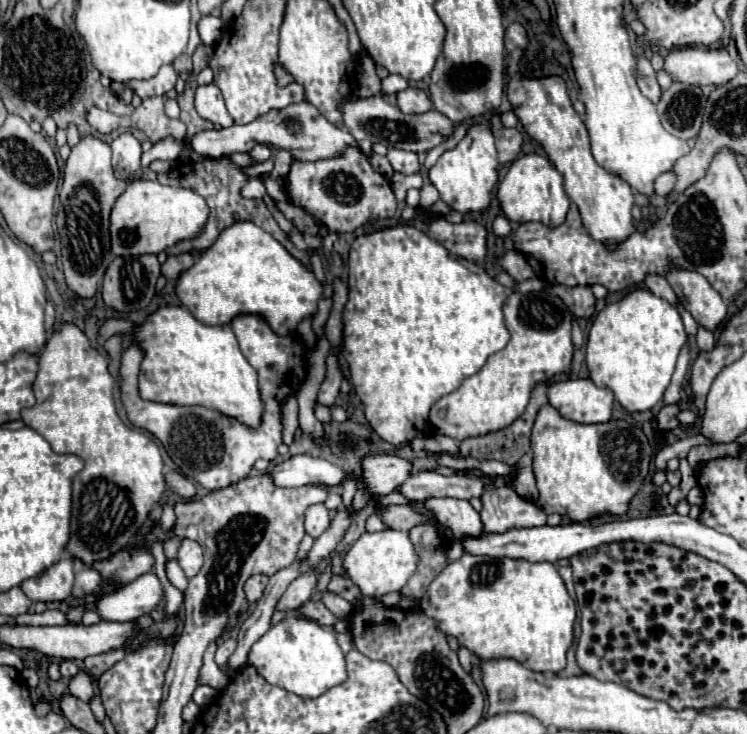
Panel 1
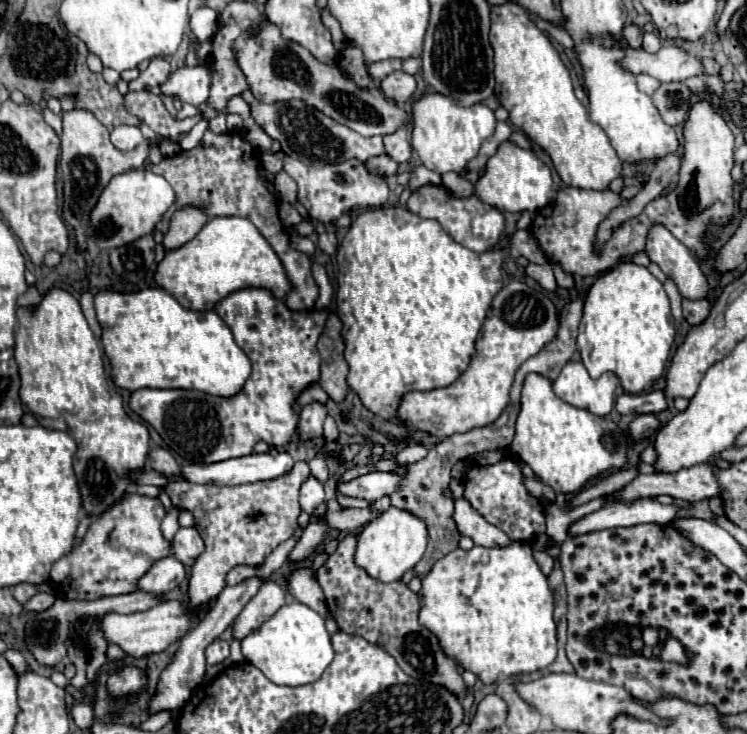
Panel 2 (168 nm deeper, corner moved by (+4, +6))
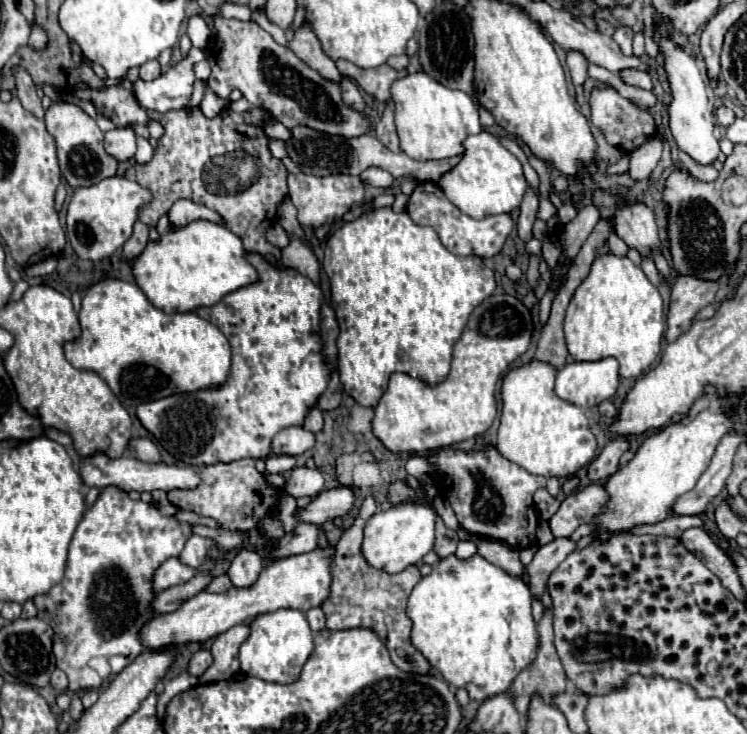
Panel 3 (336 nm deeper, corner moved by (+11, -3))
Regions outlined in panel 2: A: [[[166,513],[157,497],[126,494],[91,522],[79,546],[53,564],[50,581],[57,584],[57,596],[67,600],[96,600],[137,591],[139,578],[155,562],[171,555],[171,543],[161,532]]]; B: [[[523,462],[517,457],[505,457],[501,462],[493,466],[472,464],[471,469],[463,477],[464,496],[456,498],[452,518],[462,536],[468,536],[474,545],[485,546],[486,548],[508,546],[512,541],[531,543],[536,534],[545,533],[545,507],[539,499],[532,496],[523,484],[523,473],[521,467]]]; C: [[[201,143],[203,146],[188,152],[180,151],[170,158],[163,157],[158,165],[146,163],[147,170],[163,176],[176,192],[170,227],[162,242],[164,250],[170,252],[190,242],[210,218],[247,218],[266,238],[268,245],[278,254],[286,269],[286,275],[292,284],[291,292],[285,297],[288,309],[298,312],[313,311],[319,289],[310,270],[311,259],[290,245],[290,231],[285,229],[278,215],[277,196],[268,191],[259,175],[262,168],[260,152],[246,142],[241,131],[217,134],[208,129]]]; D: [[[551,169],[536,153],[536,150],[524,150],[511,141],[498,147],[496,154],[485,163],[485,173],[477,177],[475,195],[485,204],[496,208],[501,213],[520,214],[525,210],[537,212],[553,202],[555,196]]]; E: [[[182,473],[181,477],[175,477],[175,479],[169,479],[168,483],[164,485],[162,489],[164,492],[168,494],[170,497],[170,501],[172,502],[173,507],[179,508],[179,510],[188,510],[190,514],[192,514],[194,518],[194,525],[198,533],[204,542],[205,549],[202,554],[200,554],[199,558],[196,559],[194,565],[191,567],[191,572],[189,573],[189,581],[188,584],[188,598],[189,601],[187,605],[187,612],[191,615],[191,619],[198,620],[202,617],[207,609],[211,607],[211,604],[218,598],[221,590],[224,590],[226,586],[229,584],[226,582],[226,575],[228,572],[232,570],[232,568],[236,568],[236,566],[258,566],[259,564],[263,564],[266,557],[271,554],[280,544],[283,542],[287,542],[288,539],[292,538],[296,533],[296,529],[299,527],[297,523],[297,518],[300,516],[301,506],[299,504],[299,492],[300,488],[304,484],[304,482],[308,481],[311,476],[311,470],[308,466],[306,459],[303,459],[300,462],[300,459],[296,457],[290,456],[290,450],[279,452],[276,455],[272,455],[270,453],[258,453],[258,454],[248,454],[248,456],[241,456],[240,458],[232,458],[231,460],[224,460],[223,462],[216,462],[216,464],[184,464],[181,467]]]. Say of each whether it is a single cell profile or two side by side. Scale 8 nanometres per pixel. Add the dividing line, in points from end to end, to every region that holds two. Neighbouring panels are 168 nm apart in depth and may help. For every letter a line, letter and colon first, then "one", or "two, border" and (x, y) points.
A: one
B: two, border (462, 497), (487, 520), (512, 540)
C: two, border (172, 210), (187, 206), (198, 207), (209, 218)
D: one
E: two, border (296, 458), (284, 475), (260, 481), (214, 484), (190, 482), (181, 477)

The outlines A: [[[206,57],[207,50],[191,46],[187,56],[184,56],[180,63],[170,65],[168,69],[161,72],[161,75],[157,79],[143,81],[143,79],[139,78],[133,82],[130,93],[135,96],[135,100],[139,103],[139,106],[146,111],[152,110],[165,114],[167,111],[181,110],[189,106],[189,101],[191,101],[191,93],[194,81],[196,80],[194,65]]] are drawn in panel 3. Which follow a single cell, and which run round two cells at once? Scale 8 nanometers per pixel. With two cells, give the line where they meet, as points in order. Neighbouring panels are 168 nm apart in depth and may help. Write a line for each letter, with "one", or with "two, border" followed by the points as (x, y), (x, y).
A: one

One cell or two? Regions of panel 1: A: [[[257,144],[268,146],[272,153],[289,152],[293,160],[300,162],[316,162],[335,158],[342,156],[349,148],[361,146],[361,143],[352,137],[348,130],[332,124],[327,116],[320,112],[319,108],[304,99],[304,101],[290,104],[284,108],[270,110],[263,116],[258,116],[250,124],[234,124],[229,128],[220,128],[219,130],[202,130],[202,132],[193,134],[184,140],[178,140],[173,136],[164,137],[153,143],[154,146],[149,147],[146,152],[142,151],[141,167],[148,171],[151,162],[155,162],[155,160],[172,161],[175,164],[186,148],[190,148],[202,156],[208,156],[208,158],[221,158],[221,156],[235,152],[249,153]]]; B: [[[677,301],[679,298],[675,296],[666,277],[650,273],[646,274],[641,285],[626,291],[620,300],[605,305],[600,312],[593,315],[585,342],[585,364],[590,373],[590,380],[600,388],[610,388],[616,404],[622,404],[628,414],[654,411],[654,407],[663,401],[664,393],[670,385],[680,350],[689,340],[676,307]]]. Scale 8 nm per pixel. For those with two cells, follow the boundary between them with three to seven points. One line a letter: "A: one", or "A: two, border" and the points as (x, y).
A: one
B: two, border (642, 283), (655, 295), (663, 297), (675, 307)

